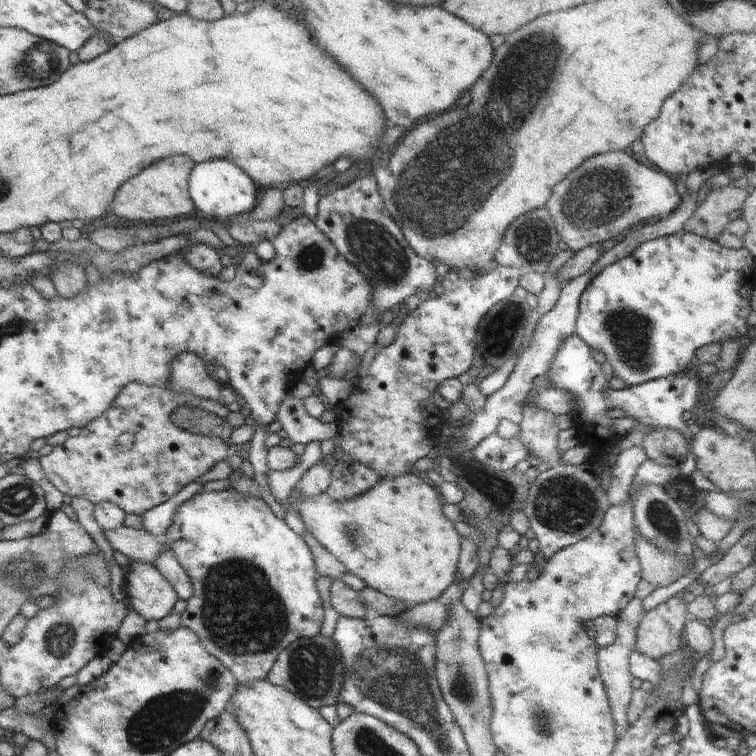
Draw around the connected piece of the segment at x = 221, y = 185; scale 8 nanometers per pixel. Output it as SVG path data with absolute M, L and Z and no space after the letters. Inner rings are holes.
M207 160L196 163L190 171L188 186L194 206L212 218L228 218L244 214L258 205L259 187L230 160Z

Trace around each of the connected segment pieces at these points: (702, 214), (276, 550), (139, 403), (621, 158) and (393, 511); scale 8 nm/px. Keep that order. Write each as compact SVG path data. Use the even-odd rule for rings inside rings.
M726 185L706 193L704 202L697 206L694 214L684 223L683 230L708 237L715 241L728 224L728 213L742 210L748 198L748 189Z
M232 489L195 494L190 500L183 502L178 507L170 528L164 534L164 542L176 555L179 565L186 571L193 586L192 594L186 601L186 608L184 608L183 613L180 615L181 626L194 632L199 638L202 648L205 648L206 652L213 654L222 664L225 664L226 668L230 669L230 672L232 672L238 682L248 686L254 681L266 679L281 650L284 650L296 639L313 637L320 633L324 613L322 598L320 593L318 593L318 589L316 589L318 574L311 550L306 542L304 542L304 539L288 527L286 521L280 520L280 518L277 518L272 513L272 510L262 498L243 495Z
M183 352L171 360L166 387L128 383L106 412L38 460L48 480L63 495L80 497L93 505L111 502L126 514L143 515L185 490L220 460L226 461L230 449L225 441L182 430L170 418L172 410L184 402L206 406L206 410L214 408L214 414L226 418L229 410L220 397L222 385L210 377L198 355Z
M606 152L586 160L582 166L572 170L550 195L546 208L550 211L554 226L562 242L569 250L579 253L592 245L602 245L603 242L614 240L619 234L634 229L636 225L649 221L668 218L681 202L681 196L676 191L676 180L670 178L664 171L656 169L628 152Z
M406 473L404 475L380 479L367 491L364 491L362 494L349 499L333 499L326 491L314 496L308 496L302 489L300 489L300 486L297 485L289 494L289 497L285 502L285 506L287 507L286 512L292 509L298 512L300 515L300 520L304 522L304 526L306 527L307 531L312 534L312 536L314 536L314 538L316 538L316 540L324 548L326 548L330 554L333 554L334 558L337 558L344 566L346 566L347 572L355 574L358 578L360 578L360 580L365 582L366 586L373 588L378 592L383 592L387 597L401 600L410 603L411 606L414 606L418 603L426 603L428 601L436 600L452 583L459 583L457 564L461 551L462 537L458 535L458 532L454 527L454 522L444 515L444 512L442 511L442 506L444 503L445 502L442 499L442 496L435 486L430 485L416 474Z

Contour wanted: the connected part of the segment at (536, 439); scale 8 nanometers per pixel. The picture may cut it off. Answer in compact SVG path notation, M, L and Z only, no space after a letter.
M530 399L523 408L523 419L519 424L518 438L529 448L536 459L542 458L541 468L560 462L558 439L560 427L556 423L555 414L537 407Z

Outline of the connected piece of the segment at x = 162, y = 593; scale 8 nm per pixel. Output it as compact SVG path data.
M130 559L125 573L125 592L130 598L130 610L136 611L147 622L158 622L171 614L178 595L154 565Z

